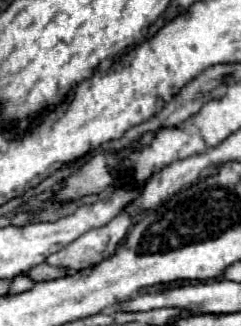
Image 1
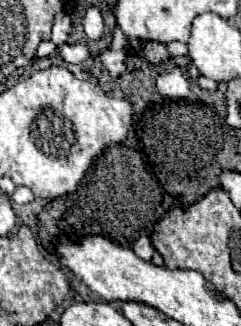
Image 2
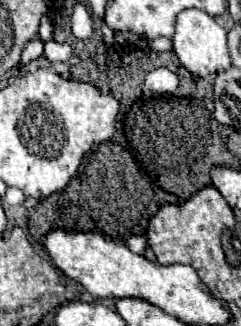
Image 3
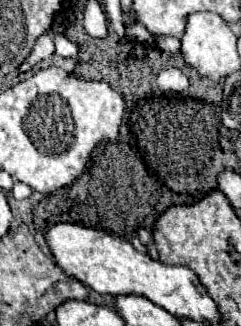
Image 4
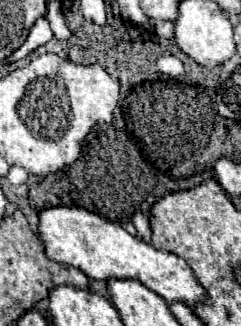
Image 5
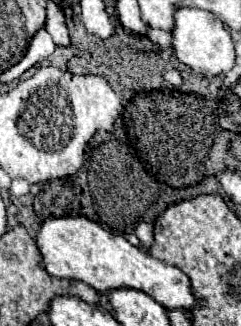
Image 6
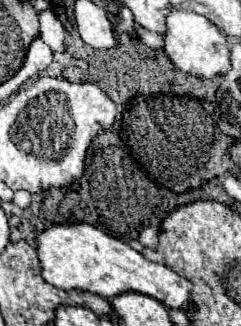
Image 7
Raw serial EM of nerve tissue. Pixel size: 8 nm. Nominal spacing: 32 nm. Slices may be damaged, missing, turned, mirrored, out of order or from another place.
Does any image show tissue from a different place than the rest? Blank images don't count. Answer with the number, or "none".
1

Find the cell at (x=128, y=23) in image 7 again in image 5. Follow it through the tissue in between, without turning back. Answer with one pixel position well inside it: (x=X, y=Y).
(x=131, y=11)

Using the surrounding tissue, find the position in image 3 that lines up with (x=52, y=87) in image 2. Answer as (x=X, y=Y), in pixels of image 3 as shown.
(x=41, y=89)

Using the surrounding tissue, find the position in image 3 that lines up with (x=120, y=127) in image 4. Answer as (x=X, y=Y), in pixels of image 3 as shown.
(x=110, y=126)

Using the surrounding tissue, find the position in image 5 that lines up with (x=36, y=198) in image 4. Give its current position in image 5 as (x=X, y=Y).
(x=32, y=184)

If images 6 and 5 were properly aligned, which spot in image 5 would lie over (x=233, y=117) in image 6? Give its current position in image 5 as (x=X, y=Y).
(x=230, y=105)

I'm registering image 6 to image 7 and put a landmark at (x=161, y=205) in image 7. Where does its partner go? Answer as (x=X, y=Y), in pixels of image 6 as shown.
(x=157, y=198)

